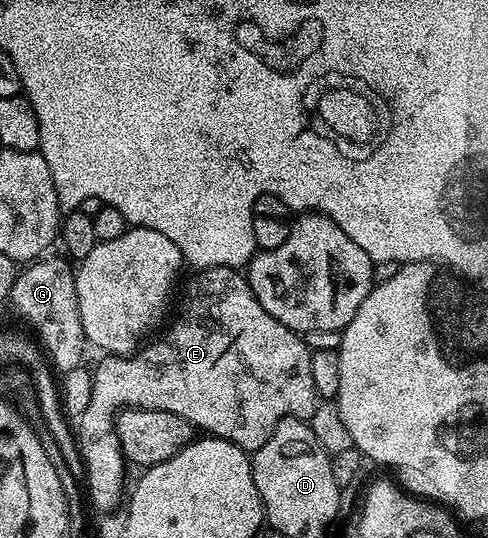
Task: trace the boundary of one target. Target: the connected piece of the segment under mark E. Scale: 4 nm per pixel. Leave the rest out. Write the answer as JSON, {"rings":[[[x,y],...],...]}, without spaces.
{"rings":[[[207,267],[199,270],[195,275],[198,276],[191,281],[190,296],[186,299],[186,319],[180,320],[171,329],[167,339],[162,339],[159,343],[152,344],[151,347],[143,346],[133,355],[106,355],[99,361],[98,368],[93,368],[92,401],[88,401],[88,409],[84,409],[84,413],[77,416],[76,441],[80,450],[80,463],[86,466],[86,491],[90,494],[90,503],[96,510],[104,511],[103,513],[113,512],[118,507],[117,503],[121,499],[123,502],[124,499],[122,482],[126,479],[128,464],[126,458],[122,456],[118,434],[114,432],[114,421],[119,411],[128,407],[139,407],[140,409],[176,413],[176,417],[184,417],[184,421],[191,423],[199,432],[216,439],[226,439],[230,443],[235,443],[241,451],[253,453],[260,449],[260,445],[264,445],[264,441],[268,441],[268,437],[272,437],[272,433],[281,419],[309,420],[310,415],[320,402],[320,397],[316,393],[316,385],[312,385],[312,361],[310,360],[312,352],[307,347],[305,338],[299,332],[288,329],[280,321],[276,321],[276,317],[272,317],[266,312],[264,305],[260,305],[260,301],[256,301],[245,274],[232,267]]]}

